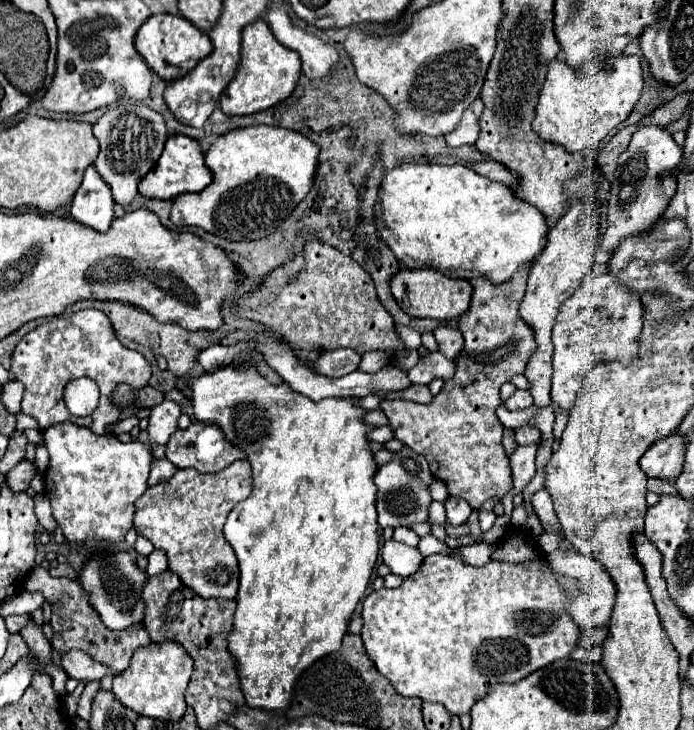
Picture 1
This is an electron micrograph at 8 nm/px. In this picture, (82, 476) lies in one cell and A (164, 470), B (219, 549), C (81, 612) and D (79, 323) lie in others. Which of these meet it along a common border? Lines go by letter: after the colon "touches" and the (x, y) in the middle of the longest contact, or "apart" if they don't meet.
A: touches (149, 470)
B: touches (135, 506)
C: apart
D: touches (76, 424)

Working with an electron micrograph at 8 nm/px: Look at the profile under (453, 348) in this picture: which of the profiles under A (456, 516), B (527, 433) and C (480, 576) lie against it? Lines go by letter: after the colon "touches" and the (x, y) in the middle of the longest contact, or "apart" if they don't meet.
A: apart
B: apart
C: apart

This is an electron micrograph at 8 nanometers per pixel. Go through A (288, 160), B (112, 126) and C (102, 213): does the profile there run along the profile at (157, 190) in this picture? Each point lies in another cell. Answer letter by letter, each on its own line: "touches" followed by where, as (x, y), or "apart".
A: touches (205, 186)
B: touches (156, 161)
C: apart

